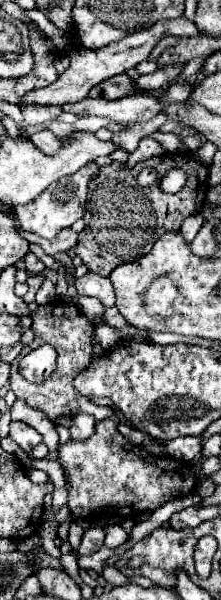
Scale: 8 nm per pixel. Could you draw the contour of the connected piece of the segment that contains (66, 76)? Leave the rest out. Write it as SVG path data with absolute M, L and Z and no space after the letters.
M180 17L180 19L164 19L164 21L158 21L154 23L150 29L142 29L142 31L136 31L132 35L128 35L126 39L120 39L116 43L110 43L102 49L84 49L84 47L78 47L74 49L74 59L70 63L70 67L58 75L58 79L48 85L48 87L42 87L42 89L34 89L30 93L26 93L22 97L22 105L66 105L66 103L78 103L82 99L88 97L90 89L96 87L98 83L114 77L114 75L120 75L132 67L136 67L140 61L144 61L150 51L156 47L156 43L162 39L162 37L168 37L168 35L178 35L178 37L196 37L198 31L196 31L196 25L192 21L188 21L186 17Z

